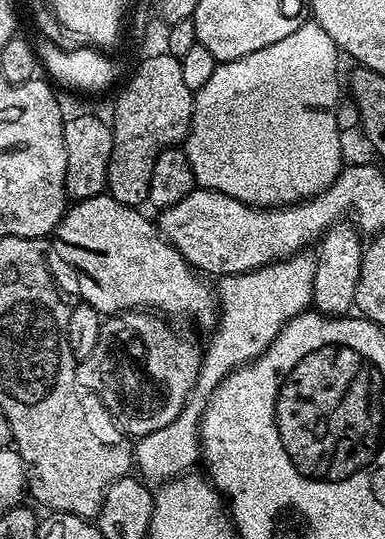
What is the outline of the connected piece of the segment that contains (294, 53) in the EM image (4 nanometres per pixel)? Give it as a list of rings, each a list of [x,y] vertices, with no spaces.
[[[305,21],[289,37],[281,37],[281,41],[273,41],[273,45],[265,45],[265,49],[257,49],[257,53],[249,53],[245,57],[237,57],[237,61],[220,63],[215,68],[213,77],[209,77],[206,85],[201,85],[199,91],[194,92],[195,112],[191,118],[191,132],[185,140],[185,150],[189,157],[189,165],[193,165],[195,182],[199,187],[208,187],[210,191],[220,191],[229,197],[237,197],[237,201],[248,203],[250,207],[285,207],[293,203],[302,203],[305,199],[312,199],[320,195],[329,185],[333,185],[335,178],[345,166],[343,160],[343,143],[341,132],[337,125],[335,109],[341,102],[341,75],[339,79],[340,48],[336,47],[333,37],[325,33],[314,21]]]

